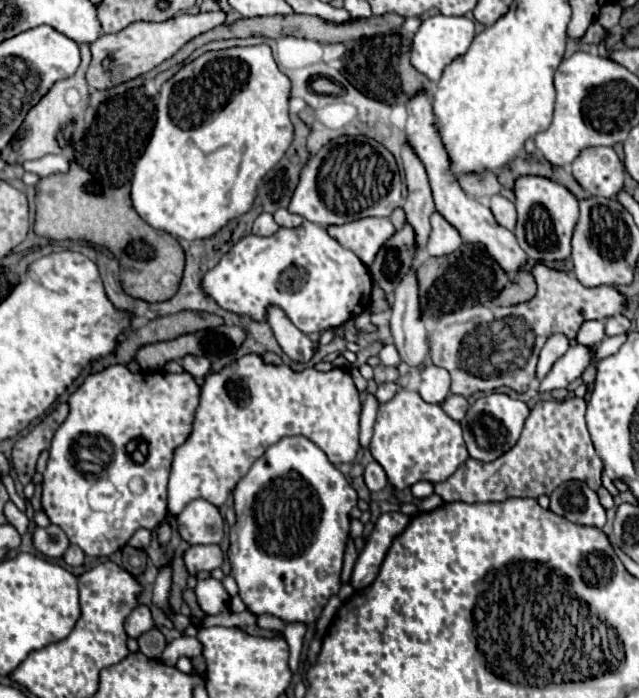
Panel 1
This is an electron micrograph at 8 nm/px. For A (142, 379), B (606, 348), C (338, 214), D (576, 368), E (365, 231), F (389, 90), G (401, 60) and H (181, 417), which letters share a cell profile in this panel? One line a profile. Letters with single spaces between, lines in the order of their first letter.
A H
B
C
D
E
F G

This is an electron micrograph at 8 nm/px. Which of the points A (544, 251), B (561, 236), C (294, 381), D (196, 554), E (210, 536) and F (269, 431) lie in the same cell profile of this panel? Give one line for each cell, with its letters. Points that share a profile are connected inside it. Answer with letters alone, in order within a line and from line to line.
A B
C F
D
E

